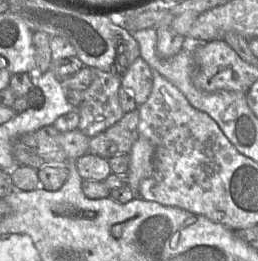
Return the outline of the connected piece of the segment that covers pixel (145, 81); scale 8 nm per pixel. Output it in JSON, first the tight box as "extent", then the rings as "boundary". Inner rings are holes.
{"extent":[121,57,152,107],"boundary":[[[138,57],[125,69],[121,86],[133,93],[138,107],[147,101],[152,91],[152,70],[143,58]]]}

